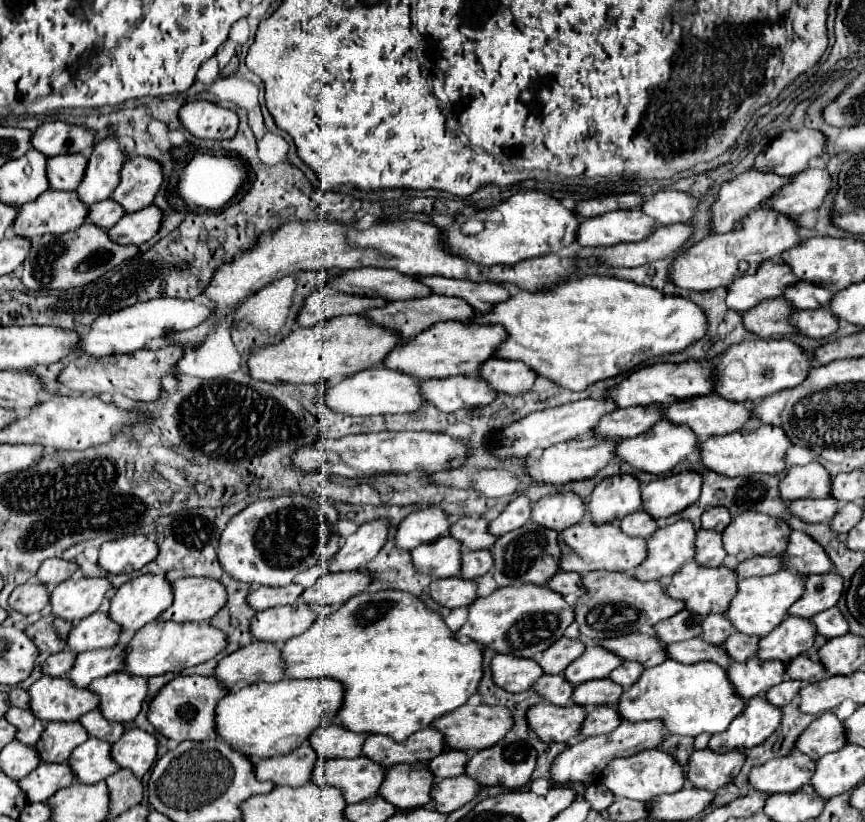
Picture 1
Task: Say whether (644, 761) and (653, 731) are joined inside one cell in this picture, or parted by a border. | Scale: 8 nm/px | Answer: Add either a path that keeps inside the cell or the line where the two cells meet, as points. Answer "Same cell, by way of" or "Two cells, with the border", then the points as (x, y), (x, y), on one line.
Two cells, with the border (598, 776), (609, 765), (609, 762), (613, 761), (615, 758), (634, 756), (635, 754), (638, 754), (639, 752), (644, 752), (645, 750), (658, 749)

